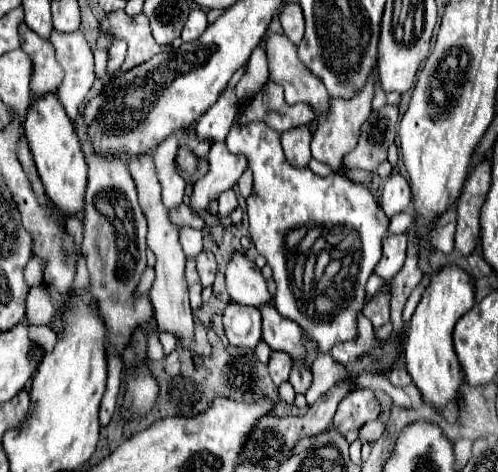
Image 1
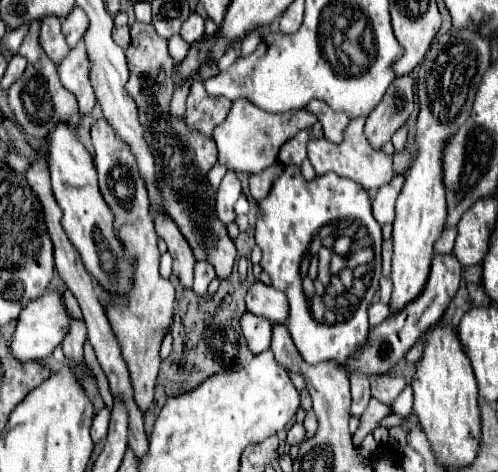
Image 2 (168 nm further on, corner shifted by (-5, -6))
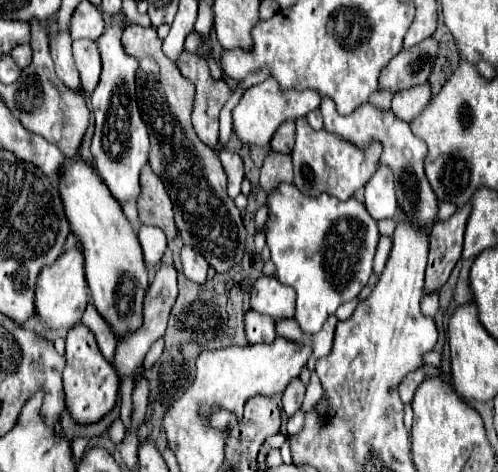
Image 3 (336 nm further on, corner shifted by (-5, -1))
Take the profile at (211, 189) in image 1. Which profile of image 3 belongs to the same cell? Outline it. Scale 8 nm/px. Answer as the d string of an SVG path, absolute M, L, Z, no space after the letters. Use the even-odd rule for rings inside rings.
M266 78L262 84L256 84L242 94L240 102L232 110L232 130L244 144L266 148L266 146L270 146L270 140L282 122L306 116L308 112L312 112L320 106L320 100L322 100L322 96L316 94L314 90L280 92L278 84L272 78Z

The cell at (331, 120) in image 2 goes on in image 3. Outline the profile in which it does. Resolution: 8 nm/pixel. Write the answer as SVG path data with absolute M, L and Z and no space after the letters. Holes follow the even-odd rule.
M322 98L322 106L320 106L322 118L324 118L324 128L328 132L340 134L344 140L356 144L356 146L366 146L370 142L370 138L374 136L376 140L382 140L384 144L384 154L380 158L380 162L384 162L386 166L392 168L394 176L396 176L396 194L398 194L398 204L402 206L404 214L420 224L430 228L434 220L448 220L457 210L454 204L448 202L440 202L436 200L426 174L424 174L424 158L426 158L426 146L424 142L420 142L420 138L416 138L412 134L412 128L408 122L396 118L392 112L380 112L376 110L372 104L362 104L360 108L356 108L352 114L342 116L336 110L336 104L332 102L332 98ZM436 206L438 206L438 216L436 216Z

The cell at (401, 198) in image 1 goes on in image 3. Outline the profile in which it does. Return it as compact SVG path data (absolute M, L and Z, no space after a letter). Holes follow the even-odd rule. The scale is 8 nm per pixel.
M380 166L370 182L366 184L366 208L374 220L382 218L394 218L398 212L398 202L396 202L396 180L392 170L388 166Z

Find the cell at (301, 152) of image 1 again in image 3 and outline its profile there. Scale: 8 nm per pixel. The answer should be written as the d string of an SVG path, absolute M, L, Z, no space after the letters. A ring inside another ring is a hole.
M290 120L290 122L284 122L284 124L276 130L270 146L272 146L272 150L276 150L276 152L292 154L294 142L296 142L296 126L294 126L294 122Z

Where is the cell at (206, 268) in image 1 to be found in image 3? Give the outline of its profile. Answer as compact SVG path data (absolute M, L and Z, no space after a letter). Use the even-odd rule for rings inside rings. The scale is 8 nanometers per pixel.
M190 246L182 248L182 270L188 280L196 284L206 282L206 272L208 272L208 262Z

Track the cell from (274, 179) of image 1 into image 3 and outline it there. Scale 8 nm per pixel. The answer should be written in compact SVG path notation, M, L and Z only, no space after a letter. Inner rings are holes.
M284 182L278 184L278 188L274 188L272 192L268 192L266 206L268 206L268 220L266 220L264 236L270 248L272 262L276 266L276 278L282 284L294 288L296 292L294 320L298 322L298 326L308 334L316 334L322 330L322 324L326 322L326 318L334 316L344 302L354 300L360 294L360 290L366 286L372 274L372 258L380 238L378 224L368 214L366 206L356 198L348 198L346 202L342 202L336 196L330 196L326 192L316 198L310 198L302 194L294 184L284 184ZM342 218L358 222L364 228L364 240L358 252L358 262L354 266L352 280L340 292L326 280L322 258L324 258L324 236L326 232L334 230L336 222Z

